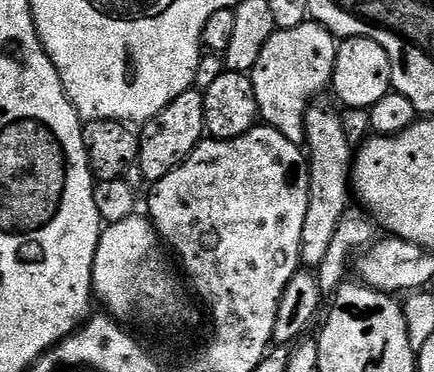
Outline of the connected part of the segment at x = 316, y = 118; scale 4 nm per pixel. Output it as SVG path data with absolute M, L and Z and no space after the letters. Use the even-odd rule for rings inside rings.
M310 107L305 114L305 144L309 161L309 205L307 218L303 222L303 242L301 243L301 262L306 269L317 270L331 240L335 236L351 200L351 169L355 159L354 145L349 143L349 135L345 133L345 122L329 108Z

